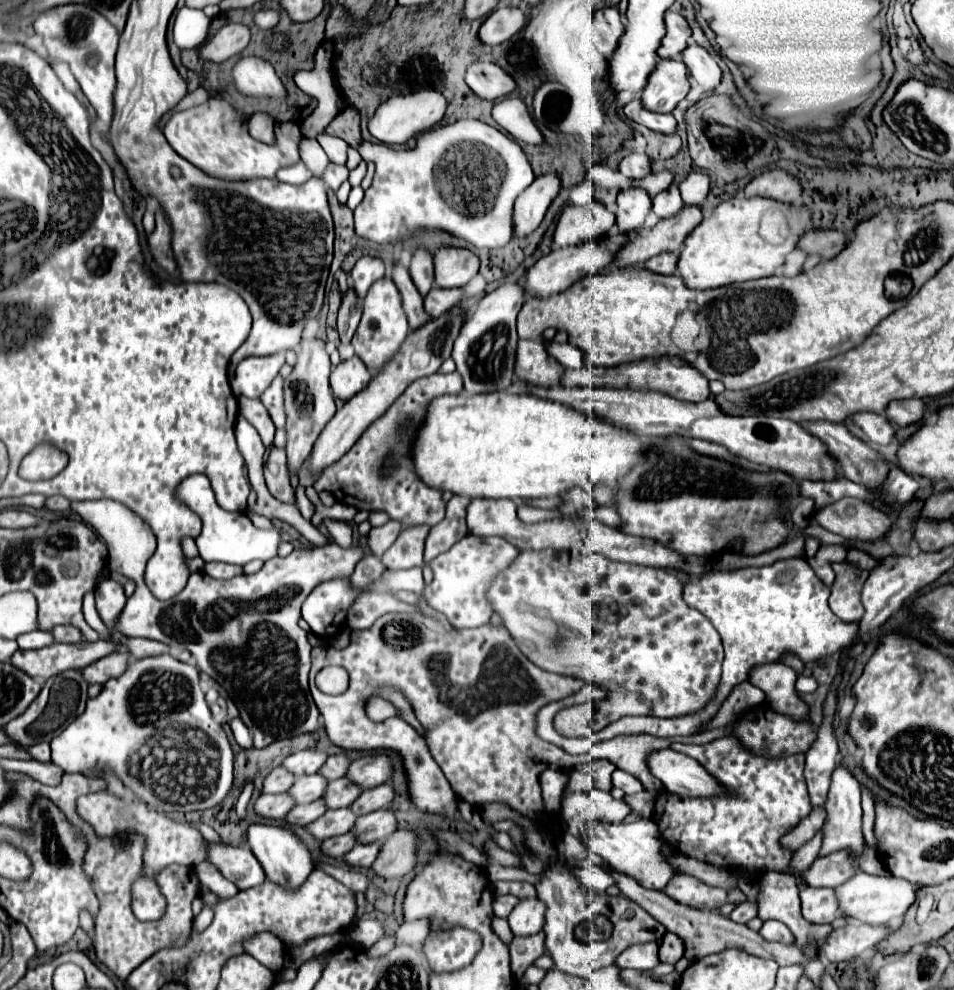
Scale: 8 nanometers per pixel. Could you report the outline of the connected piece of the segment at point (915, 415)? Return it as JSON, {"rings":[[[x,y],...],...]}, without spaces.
{"rings":[[[911,398],[911,400],[893,400],[885,408],[885,416],[899,426],[907,426],[911,422],[917,422],[923,416],[923,402],[915,400],[915,398]]]}

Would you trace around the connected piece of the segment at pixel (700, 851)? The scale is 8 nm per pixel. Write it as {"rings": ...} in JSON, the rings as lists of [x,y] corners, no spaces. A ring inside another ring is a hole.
{"rings":[[[719,738],[706,745],[687,745],[672,743],[671,749],[683,752],[691,758],[695,758],[711,776],[717,778],[721,786],[727,788],[727,794],[723,796],[711,796],[711,798],[689,798],[681,794],[673,794],[669,790],[661,792],[655,798],[655,810],[653,820],[659,828],[659,836],[665,844],[677,848],[683,856],[695,858],[699,862],[717,866],[717,868],[747,868],[749,872],[787,872],[797,874],[791,868],[793,850],[781,844],[781,838],[791,832],[805,816],[811,812],[811,800],[807,792],[807,784],[803,778],[803,762],[805,754],[793,754],[787,758],[763,758],[753,754],[747,746],[741,744],[739,738]]]}

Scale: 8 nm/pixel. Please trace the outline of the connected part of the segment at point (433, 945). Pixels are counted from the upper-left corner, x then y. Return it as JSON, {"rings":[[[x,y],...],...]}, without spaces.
{"rings":[[[455,926],[449,930],[435,930],[423,942],[423,952],[429,968],[437,974],[455,972],[473,962],[481,950],[481,936],[475,930]]]}

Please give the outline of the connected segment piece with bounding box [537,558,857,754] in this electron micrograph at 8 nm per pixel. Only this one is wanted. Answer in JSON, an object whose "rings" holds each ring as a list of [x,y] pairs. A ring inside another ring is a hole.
{"rings":[[[789,558],[779,560],[773,566],[763,568],[741,568],[735,572],[707,572],[701,580],[693,580],[683,588],[683,600],[703,612],[713,628],[721,634],[723,648],[725,648],[725,664],[721,682],[717,686],[715,698],[703,706],[701,710],[685,716],[675,718],[657,718],[657,716],[623,716],[603,730],[595,732],[589,738],[567,738],[561,736],[553,728],[555,714],[563,708],[571,708],[577,704],[587,702],[599,702],[607,696],[607,692],[597,684],[585,684],[581,692],[573,694],[571,698],[553,702],[551,706],[545,706],[545,710],[537,718],[537,734],[561,746],[569,754],[587,754],[595,742],[615,738],[619,734],[639,734],[647,732],[653,736],[693,736],[703,730],[703,726],[715,718],[721,704],[727,700],[731,690],[749,680],[751,668],[763,666],[763,664],[777,664],[781,662],[781,656],[791,652],[801,662],[817,662],[821,658],[831,656],[833,652],[843,650],[853,642],[857,636],[857,624],[847,624],[839,620],[827,606],[829,588],[815,576],[815,572],[809,568],[809,564],[801,558]]]}

